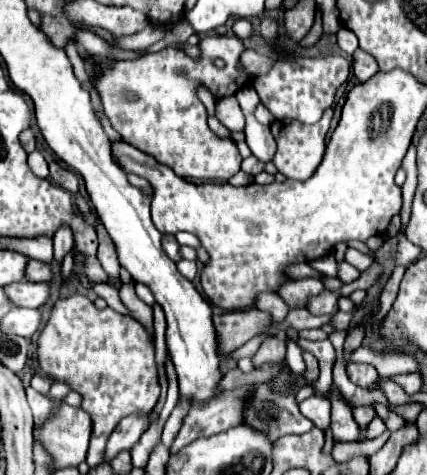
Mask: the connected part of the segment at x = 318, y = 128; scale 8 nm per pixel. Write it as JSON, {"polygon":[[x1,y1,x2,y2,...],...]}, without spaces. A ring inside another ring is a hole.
{"polygon":[[332,109,324,111,324,117,320,119,320,123,314,123,314,125,304,125,304,123,292,121,292,119,274,121,270,127,272,127,272,135,274,135,276,143,278,143,278,151,274,155,274,163,276,163,278,171,284,173,288,179,306,181,322,161,322,155,324,155,324,149,326,149,326,133,330,129,330,121,332,121]]}

